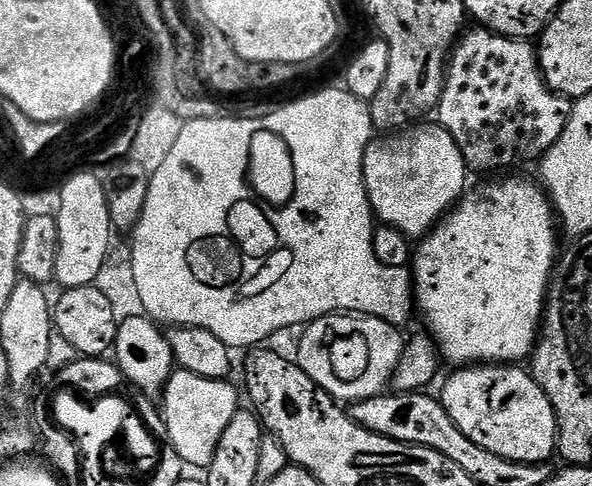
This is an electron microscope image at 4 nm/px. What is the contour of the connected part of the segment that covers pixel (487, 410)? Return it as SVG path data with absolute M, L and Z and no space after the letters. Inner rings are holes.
M507 363L466 365L452 372L439 398L451 421L475 445L483 445L483 449L499 453L507 461L549 463L557 450L557 418L547 393L523 368Z

